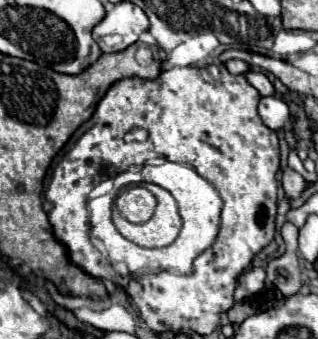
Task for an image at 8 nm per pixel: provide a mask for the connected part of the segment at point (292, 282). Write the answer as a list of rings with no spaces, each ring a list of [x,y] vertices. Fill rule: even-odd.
[[[286,220],[280,230],[286,252],[280,258],[274,258],[266,266],[266,278],[284,294],[298,294],[302,288],[302,268],[298,262],[298,228]]]

